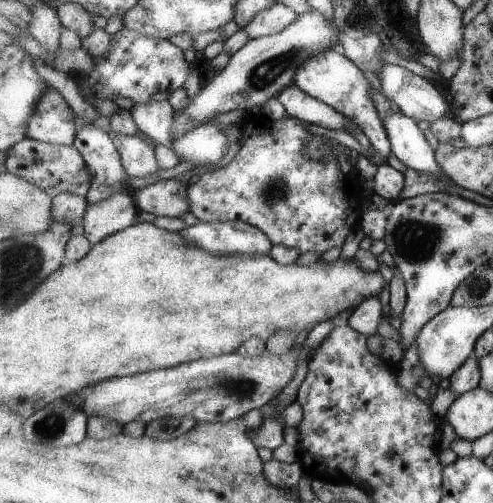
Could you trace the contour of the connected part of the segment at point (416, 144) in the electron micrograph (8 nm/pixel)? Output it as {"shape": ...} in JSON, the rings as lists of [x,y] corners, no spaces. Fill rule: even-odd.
{"shape":[[[390,109],[384,121],[393,141],[393,151],[406,166],[448,176],[439,162],[437,151],[426,139],[417,119],[407,116],[403,111],[394,113]]]}

